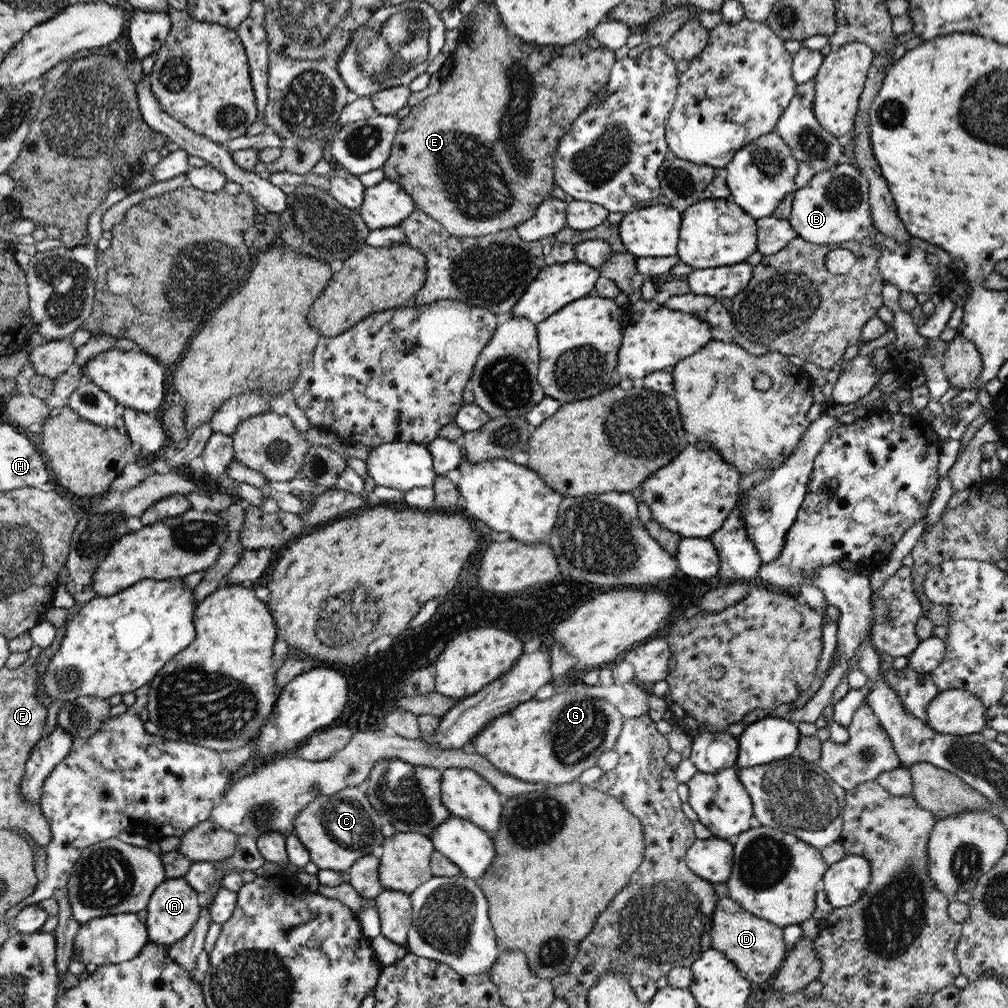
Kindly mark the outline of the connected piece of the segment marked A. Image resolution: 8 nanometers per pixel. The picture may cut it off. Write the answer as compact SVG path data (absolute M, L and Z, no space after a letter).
M183 877L167 879L152 893L150 904L147 906L146 922L149 930L150 942L164 945L174 945L182 941L192 929L202 913L198 894Z

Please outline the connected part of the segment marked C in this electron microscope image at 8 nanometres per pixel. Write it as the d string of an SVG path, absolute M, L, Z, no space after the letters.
M348 787L333 796L317 797L303 813L296 817L294 835L302 842L304 848L308 849L310 860L318 868L336 873L347 872L360 857L377 853L381 848L385 840L381 834L384 822L379 814L372 809L370 801L366 799L366 793L361 792L358 787Z

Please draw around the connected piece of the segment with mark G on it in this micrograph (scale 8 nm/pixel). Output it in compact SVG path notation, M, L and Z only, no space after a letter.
M578 681L574 685L560 689L548 699L523 702L522 706L512 709L512 714L504 713L485 726L478 736L471 740L471 745L488 763L513 778L528 783L557 786L572 783L580 775L597 765L597 758L604 752L614 749L615 742L623 727L624 718L619 710L608 700L586 693L585 685Z

